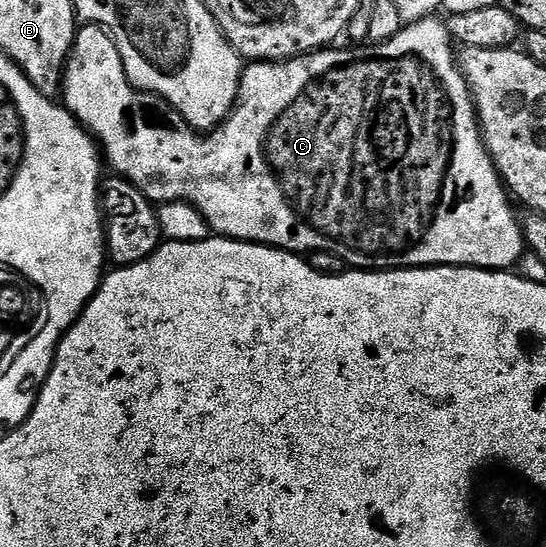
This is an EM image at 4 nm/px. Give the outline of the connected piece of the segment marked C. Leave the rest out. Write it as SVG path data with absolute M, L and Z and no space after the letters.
M432 16L423 19L421 22L411 23L402 28L397 35L387 39L385 42L361 44L356 48L349 48L353 50L326 48L316 53L302 54L300 57L293 57L286 61L254 61L252 64L246 65L241 71L241 83L239 84L239 92L237 93L237 103L234 104L229 117L226 118L220 126L216 127L212 132L206 133L204 136L194 130L188 122L185 122L181 113L179 113L166 98L161 97L160 94L151 94L134 88L129 82L127 72L123 68L123 60L119 56L119 48L108 30L104 30L102 26L90 26L85 24L78 29L77 41L73 44L73 51L69 53L69 61L65 63L63 105L70 114L74 114L75 117L77 117L78 122L80 122L99 143L99 149L103 155L104 161L107 163L108 169L109 166L113 169L110 171L112 171L114 175L126 178L128 182L132 182L135 189L139 192L143 192L149 197L149 201L154 204L188 202L190 206L196 208L196 210L205 217L209 229L214 235L222 238L236 238L239 242L260 242L262 246L273 246L276 250L292 250L294 254L300 254L302 256L310 256L317 253L317 251L331 253L341 258L342 261L345 262L346 267L356 268L358 270L415 270L418 266L475 266L479 270L500 270L505 272L510 268L516 267L526 253L527 245L525 237L522 234L522 223L519 221L519 215L517 216L516 212L513 211L514 203L507 193L505 183L501 181L501 175L497 173L497 165L494 164L493 158L485 148L485 143L481 136L481 128L477 121L477 107L473 105L473 94L469 90L465 75L461 72L459 58L455 53L455 43L453 39L449 37L448 25L446 25L442 19L440 22L439 19L440 17Z

